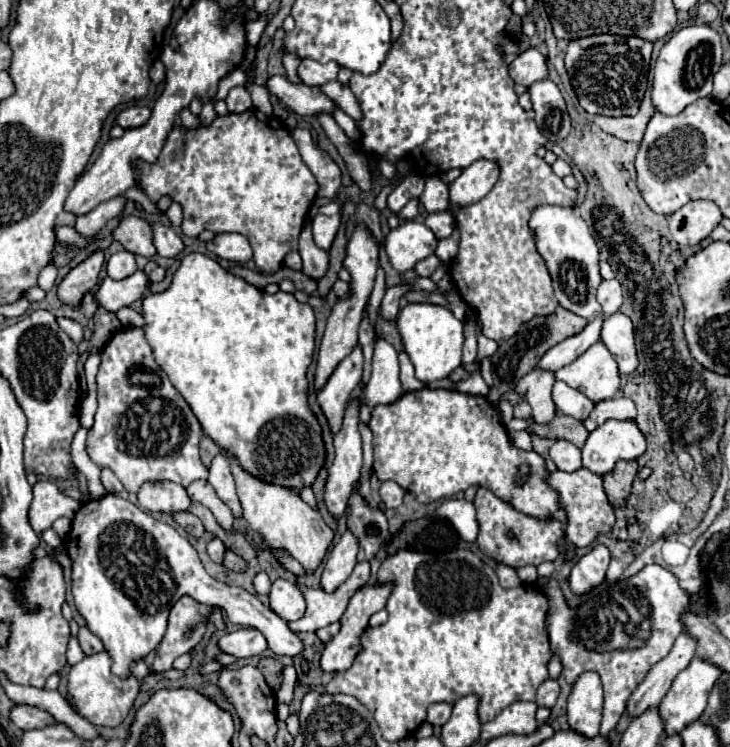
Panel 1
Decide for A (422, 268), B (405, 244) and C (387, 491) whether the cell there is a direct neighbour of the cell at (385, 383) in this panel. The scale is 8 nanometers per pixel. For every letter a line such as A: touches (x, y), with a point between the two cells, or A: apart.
A: apart
B: apart
C: apart

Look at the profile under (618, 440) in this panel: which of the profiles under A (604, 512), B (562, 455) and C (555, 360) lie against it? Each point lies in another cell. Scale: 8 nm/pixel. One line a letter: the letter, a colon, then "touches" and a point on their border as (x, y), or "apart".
A: touches (591, 470)
B: touches (580, 457)
C: apart

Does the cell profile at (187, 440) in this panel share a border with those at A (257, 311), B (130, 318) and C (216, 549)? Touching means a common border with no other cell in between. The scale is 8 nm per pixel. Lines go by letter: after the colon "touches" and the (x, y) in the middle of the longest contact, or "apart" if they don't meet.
A: touches (170, 381)
B: touches (132, 327)
C: apart

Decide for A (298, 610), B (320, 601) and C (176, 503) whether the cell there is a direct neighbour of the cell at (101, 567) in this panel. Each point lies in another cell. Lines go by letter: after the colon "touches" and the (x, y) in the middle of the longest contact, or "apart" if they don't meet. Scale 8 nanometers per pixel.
A: touches (278, 615)
B: touches (290, 628)
C: touches (147, 511)

